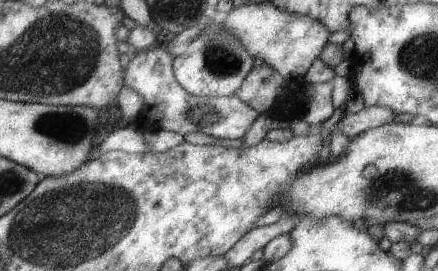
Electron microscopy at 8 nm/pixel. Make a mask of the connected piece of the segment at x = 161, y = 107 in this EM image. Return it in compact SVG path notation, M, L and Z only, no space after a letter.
M155 45L144 51L137 51L131 58L125 73L125 84L144 97L144 107L135 123L142 129L176 131L186 133L203 133L221 139L240 139L247 129L260 117L250 105L246 105L240 97L214 96L198 97L188 93L178 83L173 72L173 58L169 48Z

